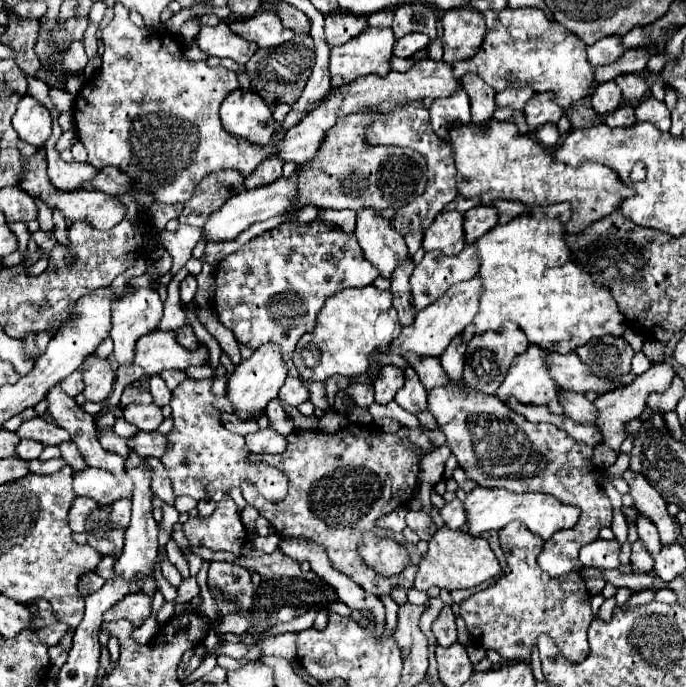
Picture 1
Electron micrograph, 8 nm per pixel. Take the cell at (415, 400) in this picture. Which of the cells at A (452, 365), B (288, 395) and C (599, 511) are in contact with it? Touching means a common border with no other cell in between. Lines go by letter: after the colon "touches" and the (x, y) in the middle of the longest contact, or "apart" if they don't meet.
A: apart
B: apart
C: touches (427, 400)

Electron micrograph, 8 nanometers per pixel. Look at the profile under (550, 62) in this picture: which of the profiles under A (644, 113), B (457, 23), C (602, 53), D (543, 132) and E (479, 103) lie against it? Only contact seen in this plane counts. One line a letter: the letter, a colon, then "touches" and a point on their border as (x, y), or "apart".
A: apart
B: touches (480, 45)
C: touches (587, 58)
D: apart
E: touches (479, 77)

